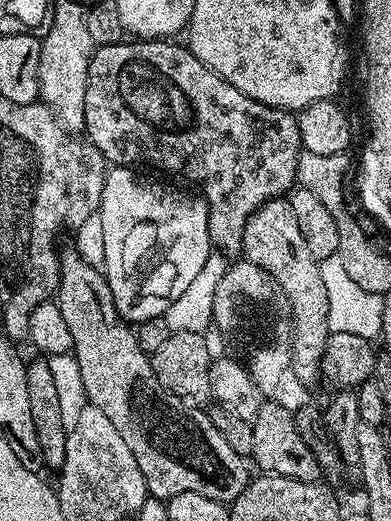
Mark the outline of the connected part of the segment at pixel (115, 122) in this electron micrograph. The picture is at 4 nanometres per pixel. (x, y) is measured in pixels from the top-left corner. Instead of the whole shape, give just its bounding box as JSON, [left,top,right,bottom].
[85,39,303,257]

